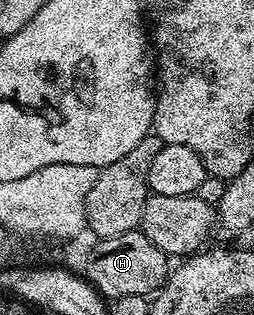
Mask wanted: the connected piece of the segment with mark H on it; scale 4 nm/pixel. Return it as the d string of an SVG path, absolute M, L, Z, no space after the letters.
M140 231L125 233L124 235L112 235L93 242L94 250L86 257L86 270L84 276L103 298L113 299L124 295L157 294L158 290L166 283L172 265L168 255L152 243Z

